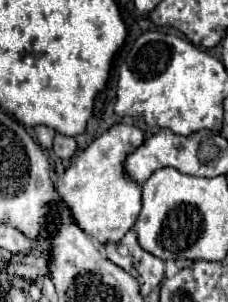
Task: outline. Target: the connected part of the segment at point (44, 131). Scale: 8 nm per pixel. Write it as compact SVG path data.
M36 126L36 128L34 128L34 134L36 134L38 144L40 144L44 150L52 148L52 138L54 138L54 134L56 134L52 128L48 128L48 126Z

